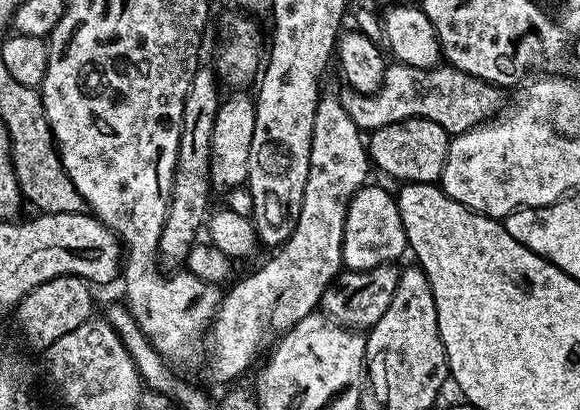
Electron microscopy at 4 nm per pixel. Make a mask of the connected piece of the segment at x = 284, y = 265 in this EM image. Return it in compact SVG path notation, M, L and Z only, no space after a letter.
M325 94L314 113L314 129L310 141L310 169L306 177L306 189L302 197L302 209L298 213L292 236L282 244L273 259L268 259L253 275L236 283L232 291L226 291L212 319L210 334L206 339L208 371L216 383L228 383L236 379L256 359L256 354L269 345L275 344L284 332L302 317L313 314L321 306L324 291L331 285L344 267L342 261L342 237L346 229L346 213L354 193L369 182L370 160L365 136L360 127L354 125L350 113L344 107L343 98Z

